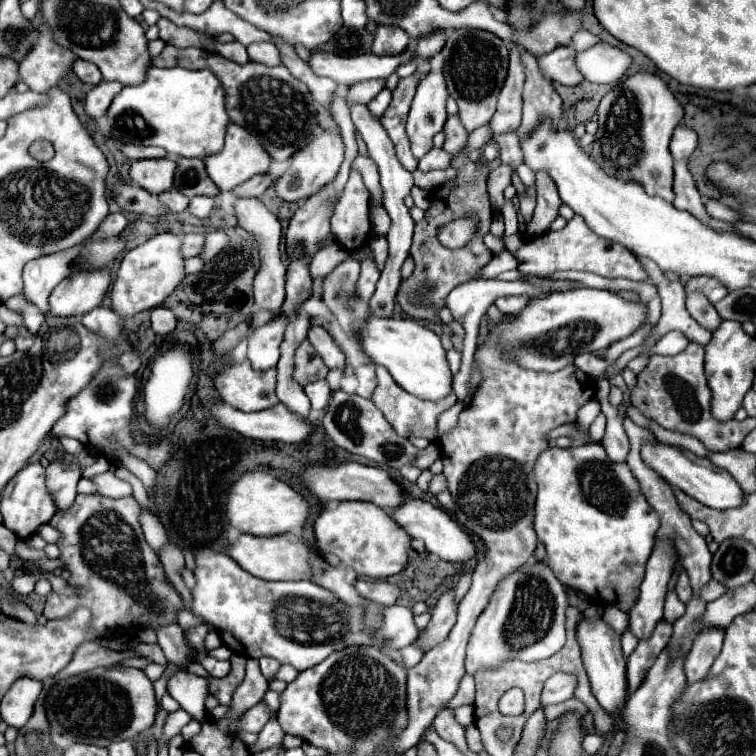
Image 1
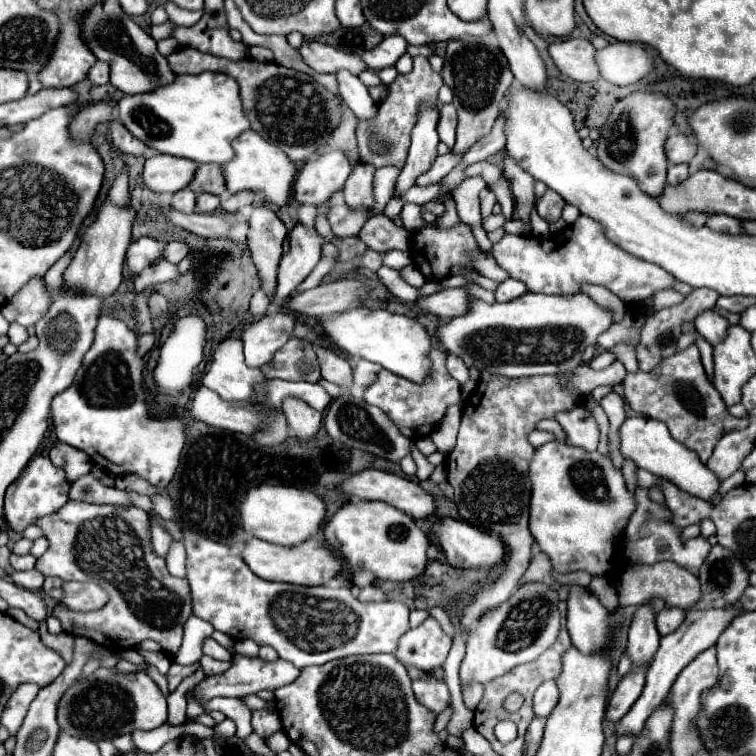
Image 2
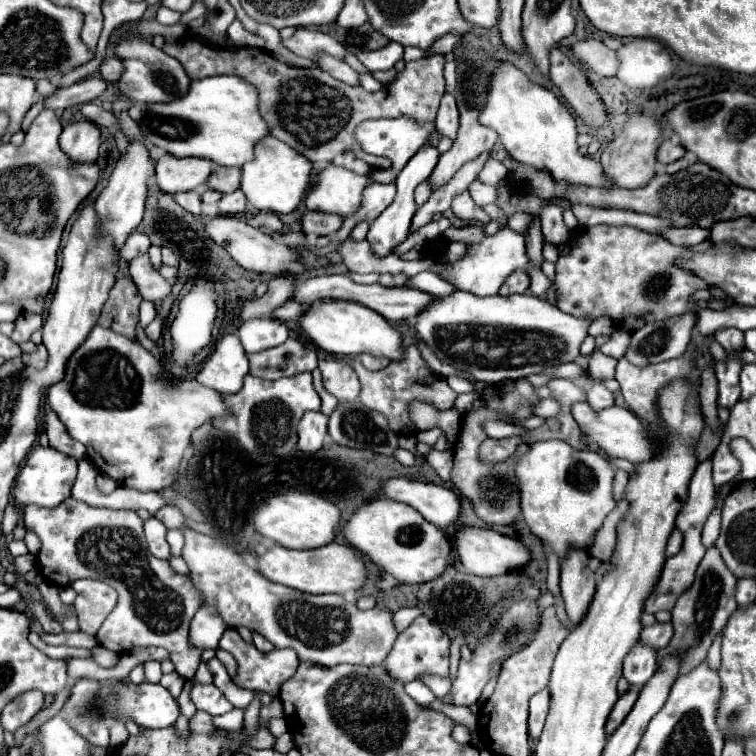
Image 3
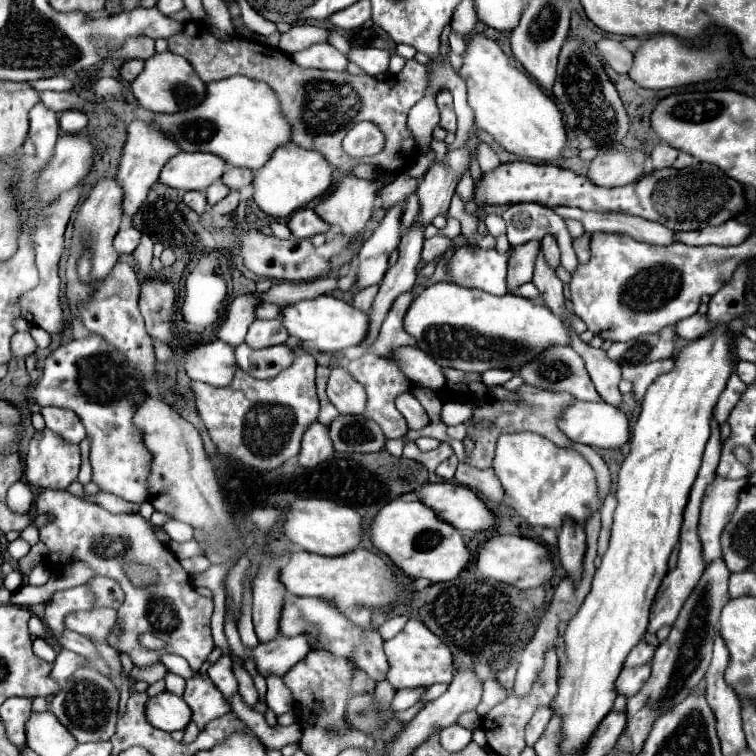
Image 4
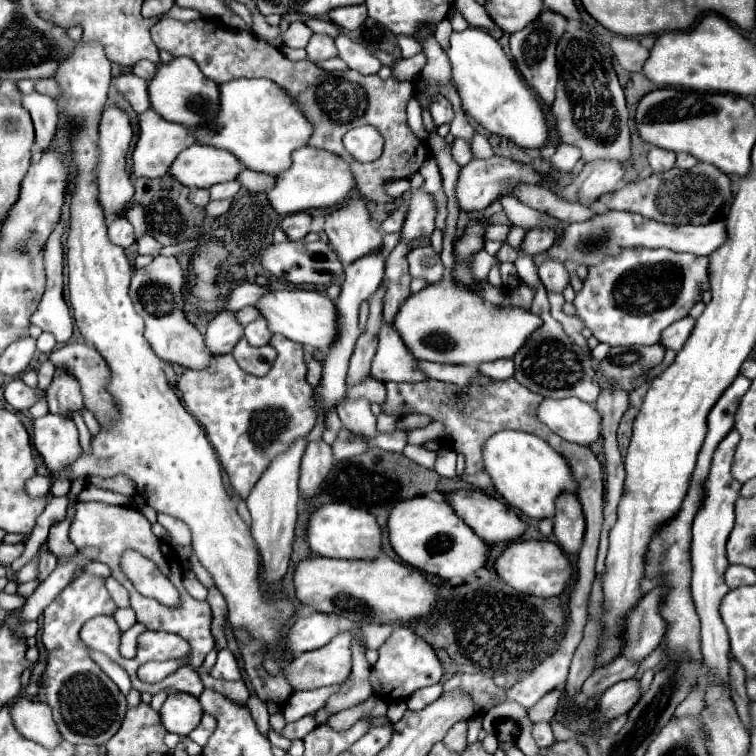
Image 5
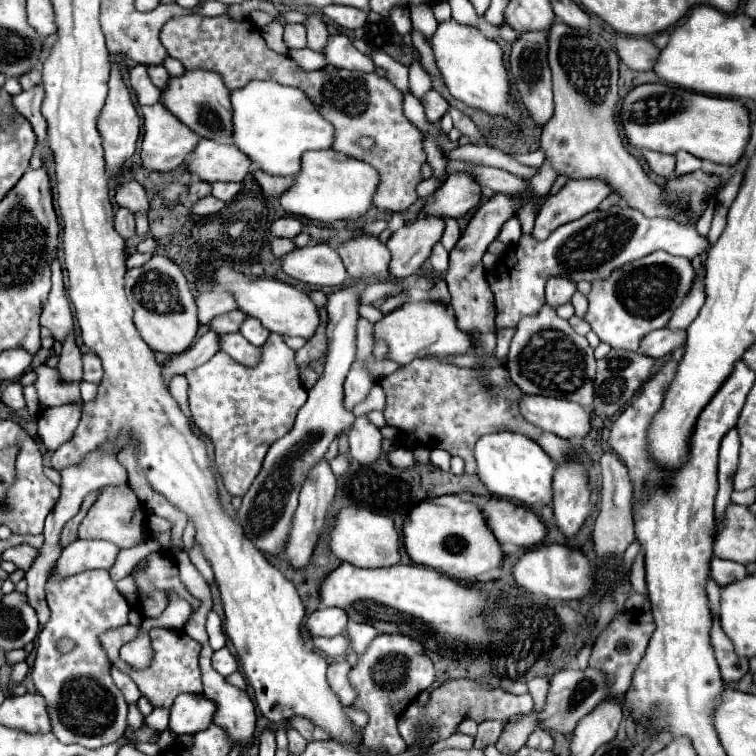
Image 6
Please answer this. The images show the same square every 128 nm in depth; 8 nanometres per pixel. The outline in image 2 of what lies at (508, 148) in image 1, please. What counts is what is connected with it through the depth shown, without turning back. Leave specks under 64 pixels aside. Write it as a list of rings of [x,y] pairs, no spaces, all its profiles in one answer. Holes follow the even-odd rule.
[[[504,152],[504,168],[502,168],[506,180],[510,182],[510,190],[512,196],[516,200],[516,212],[520,220],[530,220],[530,208],[536,200],[534,194],[534,180],[532,176],[528,176],[528,172],[524,172],[524,168],[520,168],[520,164],[508,154]]]

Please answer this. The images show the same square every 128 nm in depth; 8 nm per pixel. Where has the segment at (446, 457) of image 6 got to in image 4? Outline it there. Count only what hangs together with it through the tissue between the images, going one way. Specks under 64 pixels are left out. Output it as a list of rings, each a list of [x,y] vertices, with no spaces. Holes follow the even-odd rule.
[[[450,456],[450,458],[444,460],[442,464],[438,464],[436,474],[438,474],[440,478],[444,478],[444,480],[450,480],[450,478],[454,476],[454,472],[456,472],[456,464],[458,464],[458,458],[456,458],[456,456]]]

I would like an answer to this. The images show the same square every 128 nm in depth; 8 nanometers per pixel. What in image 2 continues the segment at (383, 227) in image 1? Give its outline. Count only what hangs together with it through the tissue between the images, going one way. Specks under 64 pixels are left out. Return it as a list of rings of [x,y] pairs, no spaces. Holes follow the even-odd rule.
[[[384,166],[384,168],[376,170],[376,174],[374,174],[374,206],[372,206],[374,216],[384,214],[384,206],[392,198],[392,188],[394,188],[398,174],[400,174],[400,170],[394,166]]]

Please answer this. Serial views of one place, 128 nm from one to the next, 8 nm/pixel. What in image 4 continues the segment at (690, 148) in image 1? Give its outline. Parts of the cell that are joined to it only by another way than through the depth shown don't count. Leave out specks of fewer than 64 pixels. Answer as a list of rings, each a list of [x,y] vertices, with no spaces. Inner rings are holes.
[[[666,142],[658,144],[658,146],[652,150],[652,154],[650,154],[652,164],[654,164],[654,170],[660,170],[660,168],[668,168],[668,166],[672,166],[674,160],[678,158],[678,154],[680,154],[680,152],[678,152],[676,148],[672,148],[670,144],[666,144]]]

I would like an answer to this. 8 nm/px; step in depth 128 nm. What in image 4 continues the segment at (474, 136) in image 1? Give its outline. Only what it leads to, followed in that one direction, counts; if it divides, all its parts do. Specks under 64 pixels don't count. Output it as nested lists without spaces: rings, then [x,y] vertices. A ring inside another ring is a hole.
[[[414,192],[414,194],[410,194],[410,198],[406,202],[406,210],[404,210],[404,216],[402,216],[402,228],[406,228],[408,222],[416,220],[418,212],[420,212],[420,204],[418,204],[418,196]]]

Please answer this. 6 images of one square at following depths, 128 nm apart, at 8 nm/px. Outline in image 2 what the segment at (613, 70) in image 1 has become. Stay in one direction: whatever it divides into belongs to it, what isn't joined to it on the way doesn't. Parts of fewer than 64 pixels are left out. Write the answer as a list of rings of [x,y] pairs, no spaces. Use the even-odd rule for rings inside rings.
[[[614,42],[596,50],[596,66],[604,80],[616,86],[628,86],[652,70],[652,58],[638,44]]]

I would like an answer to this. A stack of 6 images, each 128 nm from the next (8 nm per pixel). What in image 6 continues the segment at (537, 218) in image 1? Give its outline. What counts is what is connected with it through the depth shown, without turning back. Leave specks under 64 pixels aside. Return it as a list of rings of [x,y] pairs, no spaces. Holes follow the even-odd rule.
[[[550,276],[546,282],[546,302],[550,306],[560,306],[570,302],[572,294],[576,290],[576,284],[572,280],[566,280],[562,276]]]

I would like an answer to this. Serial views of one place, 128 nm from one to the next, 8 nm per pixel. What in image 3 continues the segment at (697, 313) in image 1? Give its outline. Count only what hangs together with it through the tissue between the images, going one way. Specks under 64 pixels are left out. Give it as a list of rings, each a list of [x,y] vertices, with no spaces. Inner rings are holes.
[[[720,328],[716,334],[714,334],[716,342],[722,344],[722,348],[728,352],[728,350],[736,350],[736,348],[744,348],[744,334],[736,328]]]

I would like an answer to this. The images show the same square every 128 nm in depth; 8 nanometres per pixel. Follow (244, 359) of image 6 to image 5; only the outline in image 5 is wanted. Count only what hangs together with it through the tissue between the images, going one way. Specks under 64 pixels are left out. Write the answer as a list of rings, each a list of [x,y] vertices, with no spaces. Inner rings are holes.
[[[244,338],[236,344],[232,356],[236,358],[238,366],[248,372],[248,374],[254,374],[254,376],[264,376],[268,374],[268,370],[272,368],[274,360],[276,360],[276,350],[268,344],[268,346],[260,346],[260,348],[254,348],[250,346]]]

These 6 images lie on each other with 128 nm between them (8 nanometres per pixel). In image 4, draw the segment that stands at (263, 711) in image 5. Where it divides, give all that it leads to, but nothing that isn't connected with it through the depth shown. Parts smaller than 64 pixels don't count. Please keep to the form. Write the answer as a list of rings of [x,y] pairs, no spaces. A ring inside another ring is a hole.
[[[232,662],[232,672],[234,672],[236,680],[238,680],[238,694],[242,696],[242,700],[248,706],[258,704],[258,692],[254,688],[254,682],[252,682],[252,676],[248,674],[248,670],[240,662]]]

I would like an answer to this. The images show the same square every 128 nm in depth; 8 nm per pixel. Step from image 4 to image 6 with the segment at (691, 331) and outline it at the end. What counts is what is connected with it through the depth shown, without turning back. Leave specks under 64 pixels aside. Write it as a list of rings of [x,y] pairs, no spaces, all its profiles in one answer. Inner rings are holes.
[[[662,328],[656,332],[650,332],[642,344],[640,344],[640,352],[644,352],[646,356],[654,356],[654,358],[662,358],[672,354],[676,348],[680,348],[686,342],[686,330],[670,330],[670,328]]]

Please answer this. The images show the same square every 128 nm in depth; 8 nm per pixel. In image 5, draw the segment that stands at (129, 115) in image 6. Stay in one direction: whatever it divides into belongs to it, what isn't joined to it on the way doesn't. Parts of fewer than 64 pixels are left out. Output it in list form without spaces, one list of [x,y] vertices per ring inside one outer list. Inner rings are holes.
[[[108,106],[100,120],[100,140],[98,140],[100,160],[96,166],[96,186],[98,186],[98,204],[102,206],[104,216],[112,220],[118,218],[128,208],[134,196],[134,186],[126,170],[126,154],[128,154],[130,140],[132,140],[132,128],[126,112],[118,110],[116,106]]]

